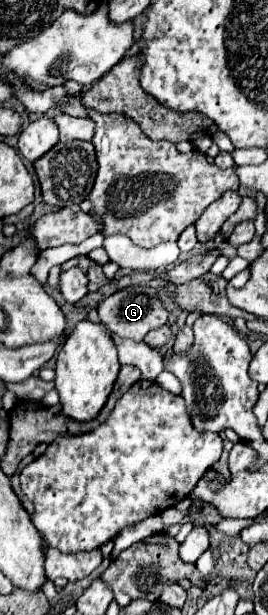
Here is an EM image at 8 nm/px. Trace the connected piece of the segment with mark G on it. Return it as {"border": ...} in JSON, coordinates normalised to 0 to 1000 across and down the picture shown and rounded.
{"border":[[[478,465],[463,472],[440,472],[388,485],[366,498],[366,514],[373,520],[410,533],[418,543],[455,546],[455,550],[493,550],[493,553],[537,553],[537,546],[597,533],[627,524],[627,504],[612,501],[612,491],[582,475],[530,475],[530,472],[567,472],[567,468],[515,468],[515,465]]]}

